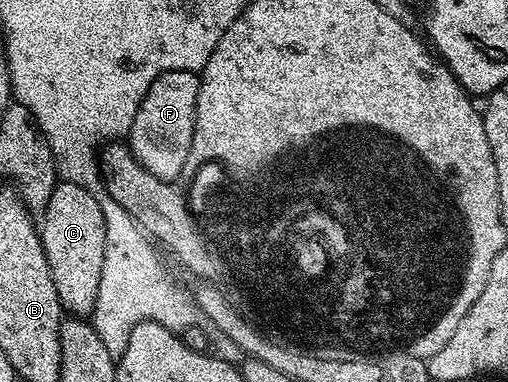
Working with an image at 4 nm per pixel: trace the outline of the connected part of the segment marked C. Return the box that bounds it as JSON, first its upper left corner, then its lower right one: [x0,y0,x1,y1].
[39,180,107,318]

